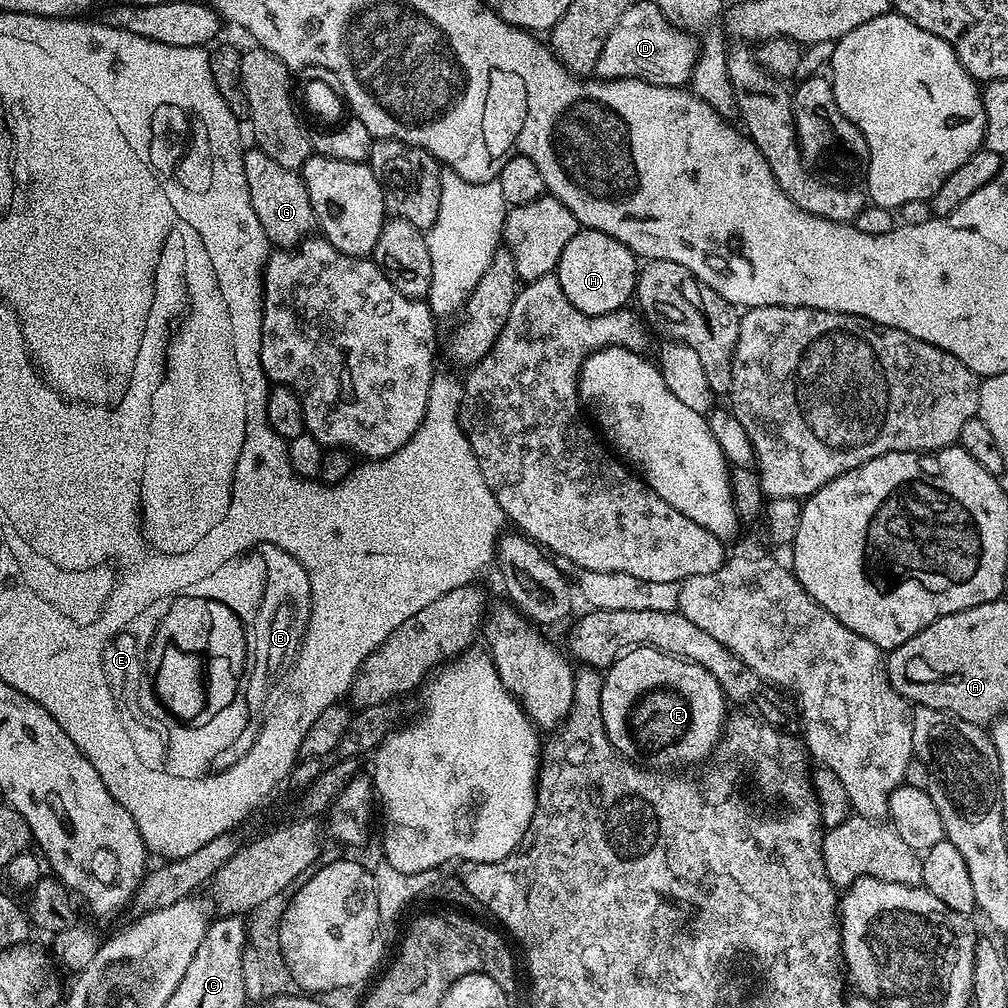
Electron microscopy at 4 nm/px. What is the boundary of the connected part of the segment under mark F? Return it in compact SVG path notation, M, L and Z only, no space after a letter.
M634 648L619 656L603 673L603 678L604 684L600 688L602 722L610 742L625 760L668 774L673 770L688 770L691 764L703 765L715 753L716 745L722 739L730 704L710 670L656 648Z

